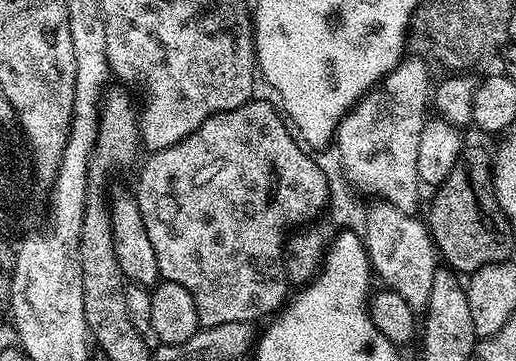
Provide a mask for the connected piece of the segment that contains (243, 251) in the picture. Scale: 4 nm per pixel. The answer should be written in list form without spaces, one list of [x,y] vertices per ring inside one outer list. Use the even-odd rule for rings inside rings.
[[[252,99],[237,110],[201,122],[181,142],[150,153],[133,189],[153,254],[157,254],[160,277],[185,286],[193,294],[200,328],[221,326],[221,322],[259,322],[262,316],[278,312],[289,296],[283,269],[284,241],[296,226],[318,221],[329,204],[328,173],[323,173],[311,157],[314,155],[293,135],[280,109],[272,104]]]

